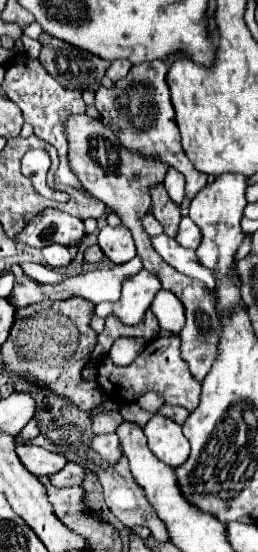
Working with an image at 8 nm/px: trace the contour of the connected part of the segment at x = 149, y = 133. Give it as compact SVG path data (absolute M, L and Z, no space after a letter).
M162 61L152 63L140 63L132 67L132 73L124 77L124 81L116 81L112 89L100 87L96 91L96 103L94 107L102 113L102 121L114 129L114 133L120 137L122 145L128 149L134 149L144 155L156 155L186 177L186 197L192 199L204 185L208 175L196 171L192 161L188 161L186 153L180 145L180 131L176 125L174 109L170 103L170 89L166 85L166 65Z

